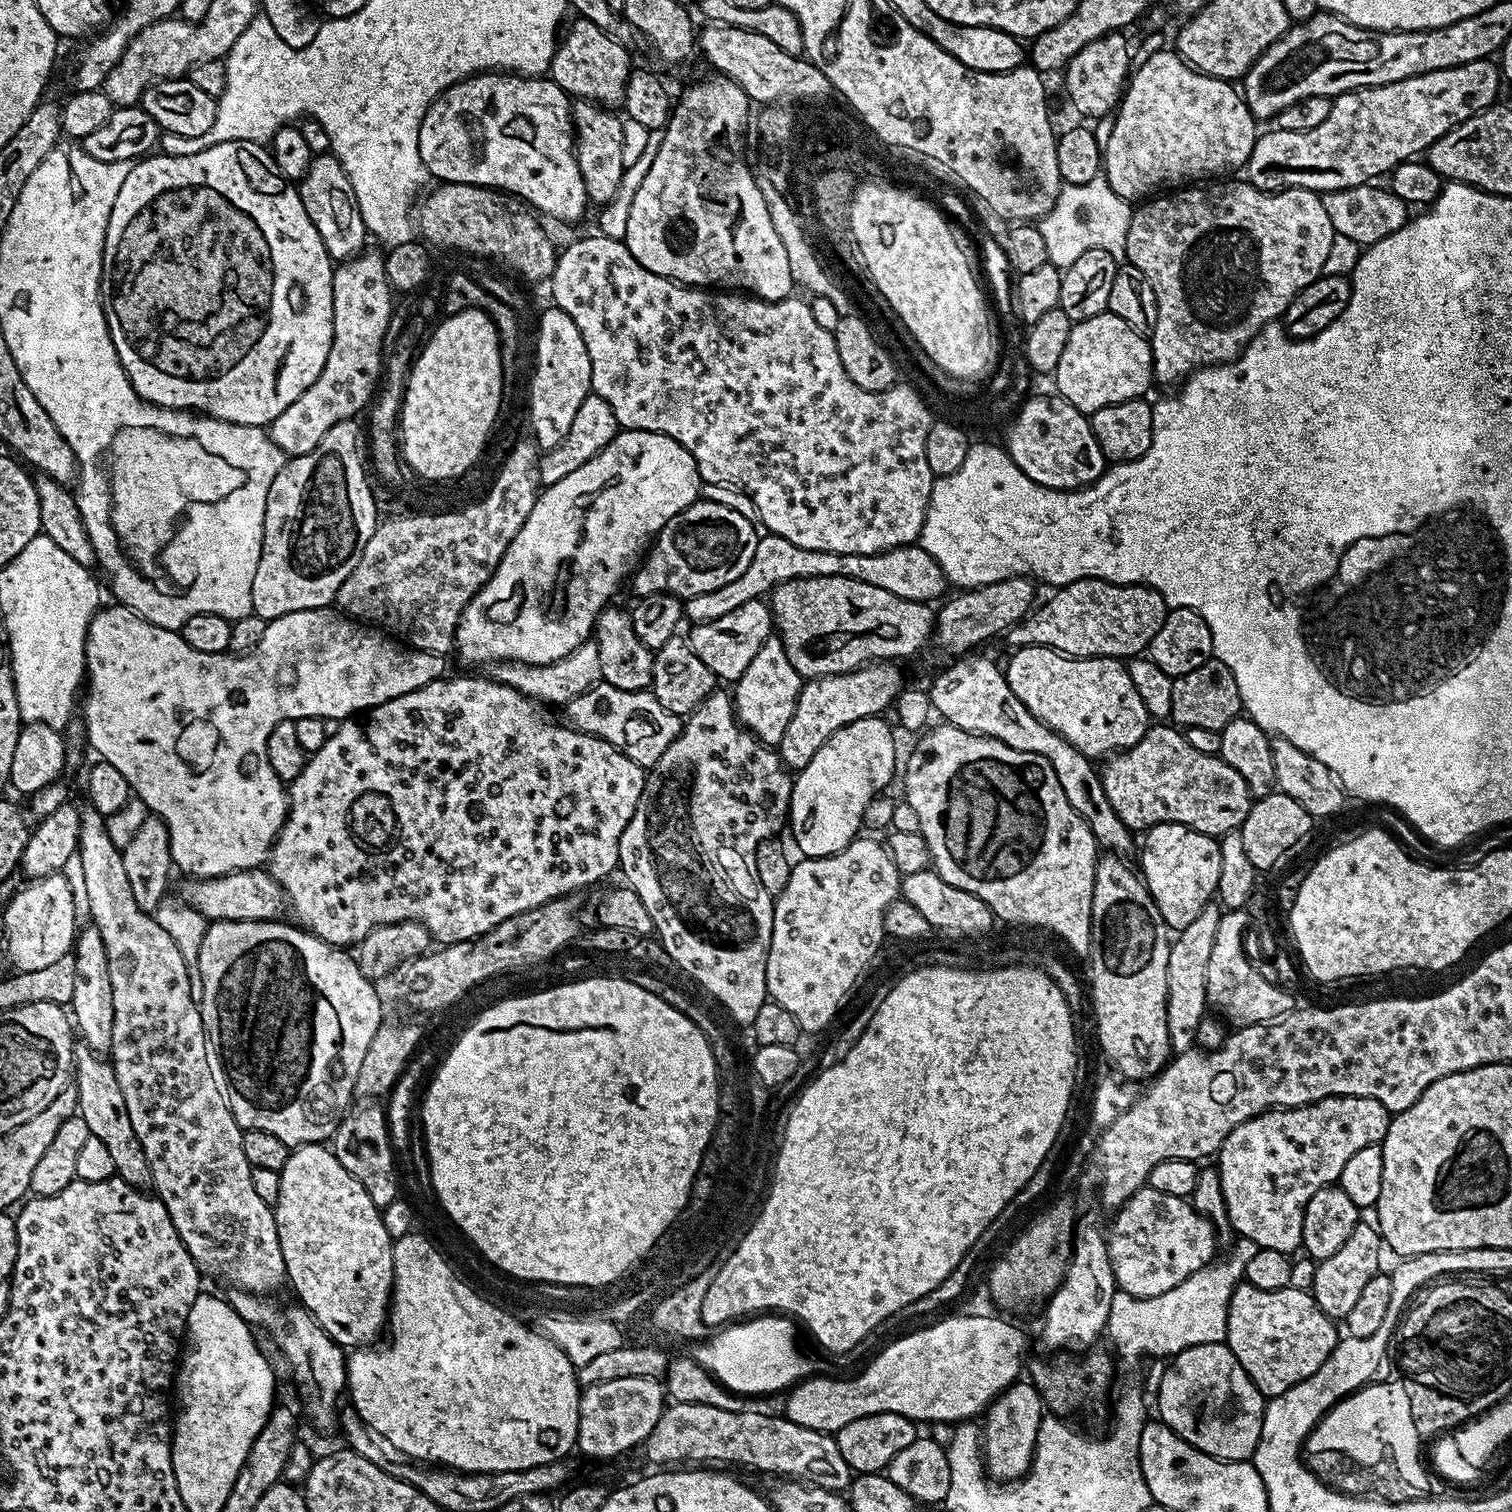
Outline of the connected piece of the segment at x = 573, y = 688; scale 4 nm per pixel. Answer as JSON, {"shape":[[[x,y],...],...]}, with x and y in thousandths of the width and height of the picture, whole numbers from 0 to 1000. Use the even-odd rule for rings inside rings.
{"shape":[[[390,422],[385,427],[382,427],[371,437],[365,439],[345,439],[339,437],[331,437],[327,439],[324,443],[325,449],[331,452],[337,453],[348,459],[352,463],[356,463],[360,466],[370,466],[375,467],[382,459],[388,459],[394,452],[397,452],[398,437],[396,435],[396,427],[394,423]]]}

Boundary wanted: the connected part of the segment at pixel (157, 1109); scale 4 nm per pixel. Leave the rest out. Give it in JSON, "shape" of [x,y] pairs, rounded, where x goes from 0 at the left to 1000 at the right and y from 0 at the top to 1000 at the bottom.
{"shape":[[[60,534],[55,538],[53,544],[52,565],[54,570],[54,578],[57,578],[57,594],[60,597],[58,603],[60,611],[60,613],[66,616],[67,623],[70,623],[70,635],[73,636],[73,652],[75,652],[75,687],[73,696],[74,707],[78,713],[78,719],[81,720],[81,726],[83,729],[83,737],[86,737],[89,750],[91,750],[91,755],[94,755],[94,761],[97,761],[97,769],[99,769],[100,785],[110,798],[112,803],[112,808],[115,808],[115,813],[118,813],[118,819],[120,819],[126,832],[128,832],[130,839],[136,845],[141,844],[143,847],[149,847],[149,850],[159,852],[161,854],[167,854],[169,857],[185,855],[183,854],[187,851],[188,851],[190,841],[189,835],[187,832],[187,824],[184,821],[183,803],[176,795],[173,795],[173,792],[171,792],[170,788],[168,788],[167,771],[163,766],[163,763],[160,761],[161,749],[159,743],[155,739],[153,732],[151,731],[151,721],[148,708],[146,706],[146,699],[138,690],[138,685],[135,681],[130,659],[126,657],[125,640],[120,634],[120,630],[118,629],[118,626],[115,626],[115,620],[112,620],[112,618],[110,618],[107,612],[104,612],[103,605],[95,603],[91,599],[91,597],[89,597],[89,591],[86,589],[86,583],[83,581],[83,573],[81,573],[81,563],[77,561],[75,557],[73,557],[73,552],[70,552],[69,543],[69,540],[66,540],[65,536]]]}

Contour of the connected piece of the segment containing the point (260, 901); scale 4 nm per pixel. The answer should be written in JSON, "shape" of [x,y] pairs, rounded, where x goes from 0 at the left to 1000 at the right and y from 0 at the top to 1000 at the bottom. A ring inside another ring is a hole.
{"shape":[[[174,573],[165,575],[157,575],[149,579],[142,579],[131,582],[124,581],[119,587],[118,595],[124,598],[138,610],[141,608],[181,608],[185,609],[188,605],[189,596],[187,586]]]}

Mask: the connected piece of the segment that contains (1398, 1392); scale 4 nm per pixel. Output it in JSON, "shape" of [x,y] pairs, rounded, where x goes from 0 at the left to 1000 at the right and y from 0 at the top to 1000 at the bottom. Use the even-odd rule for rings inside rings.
{"shape":[[[925,912],[919,915],[905,914],[897,918],[893,923],[884,928],[862,953],[861,965],[866,972],[875,981],[893,989],[905,989],[920,992],[921,995],[928,992],[941,992],[945,989],[943,972],[939,966],[939,949],[935,943],[933,933],[933,921]]]}

